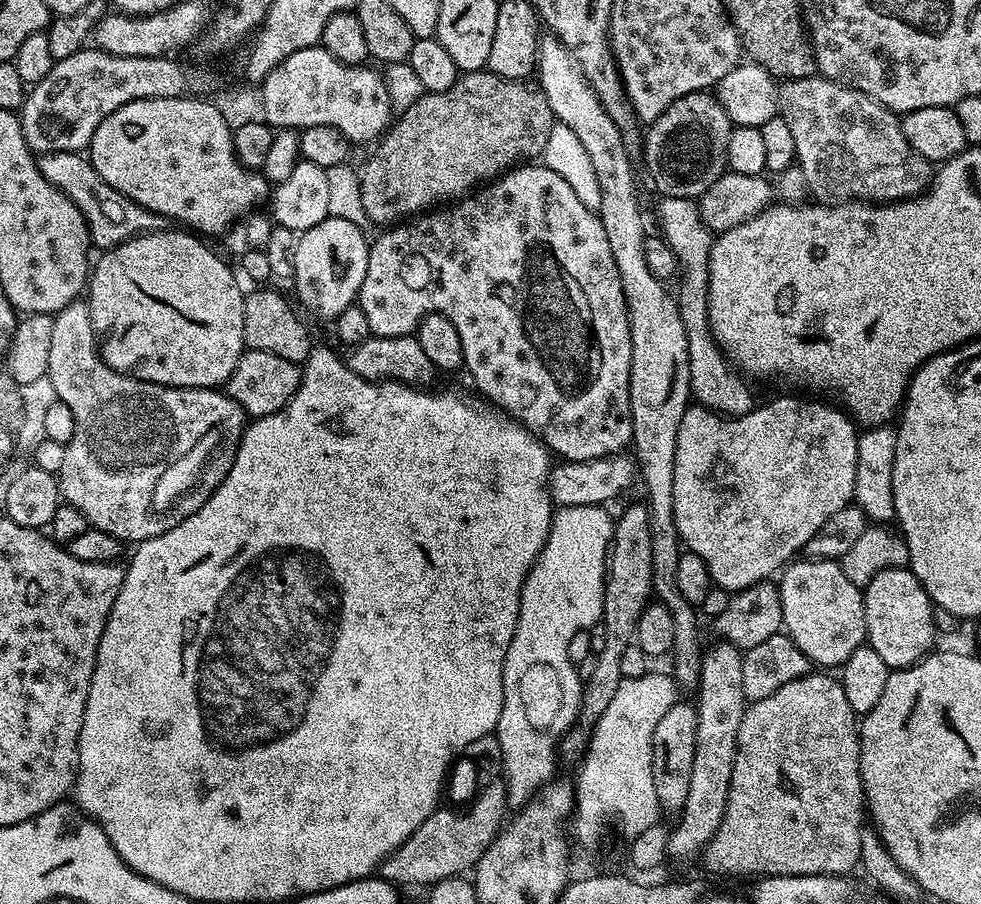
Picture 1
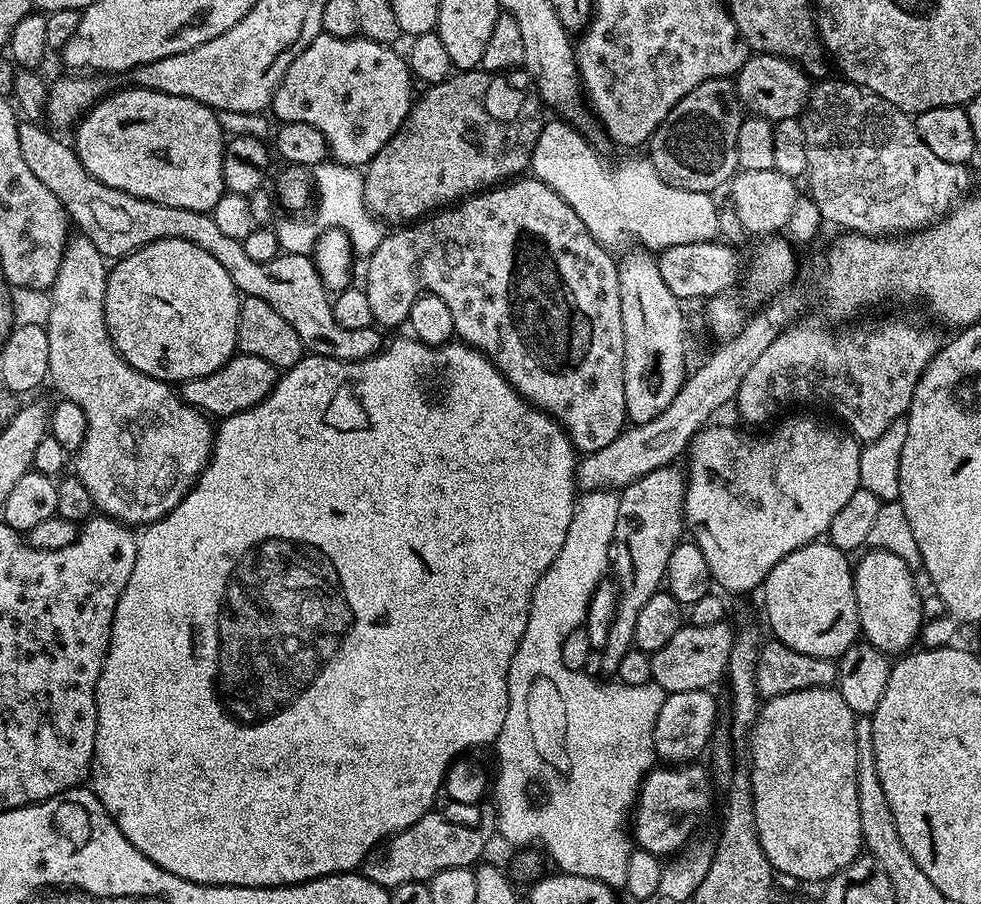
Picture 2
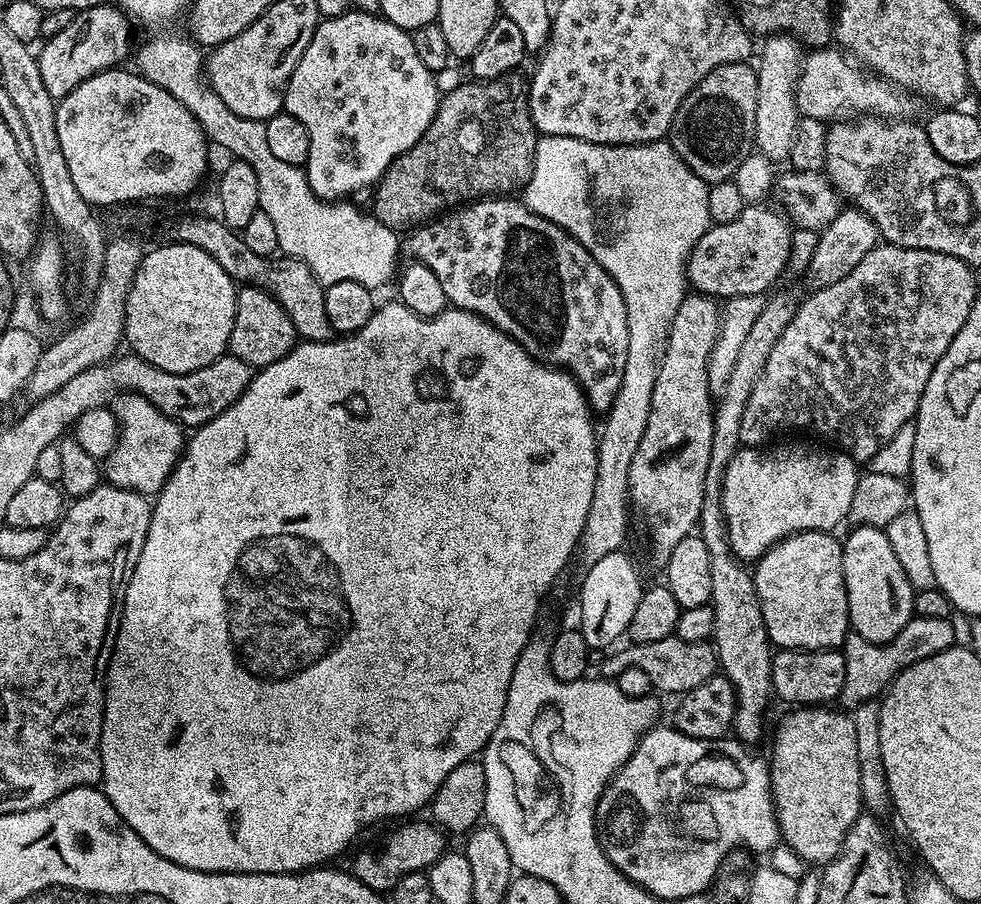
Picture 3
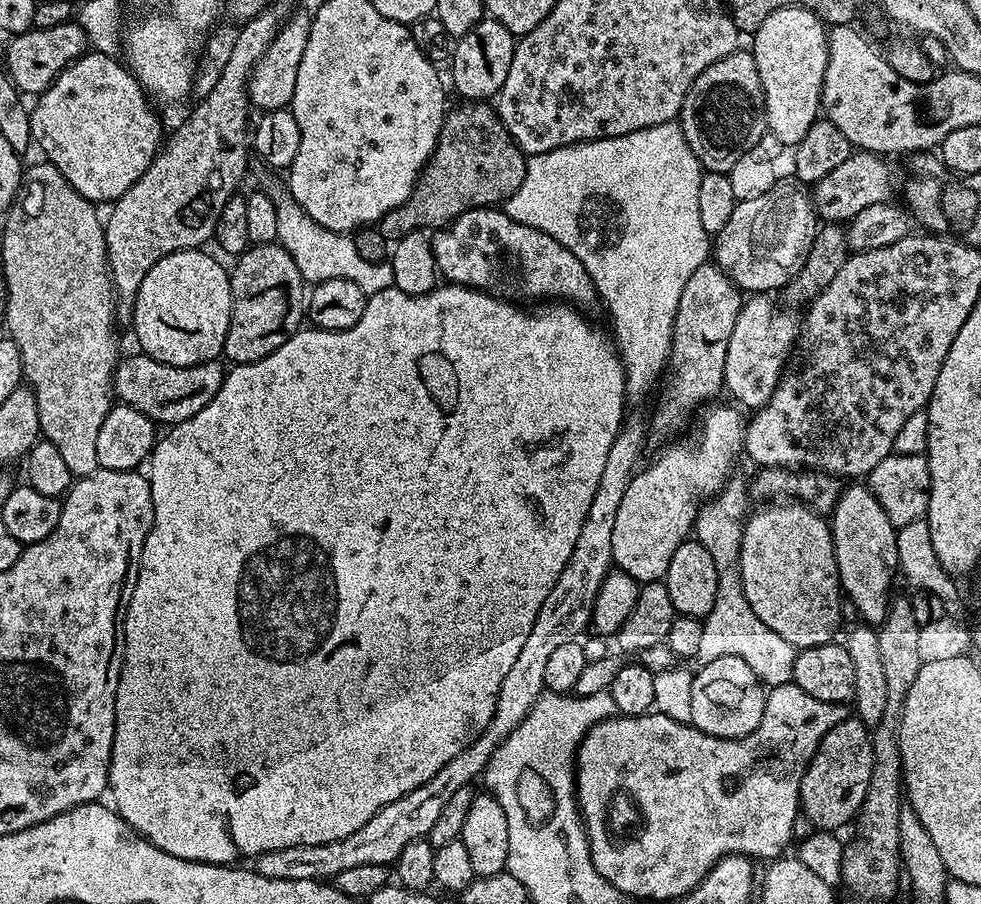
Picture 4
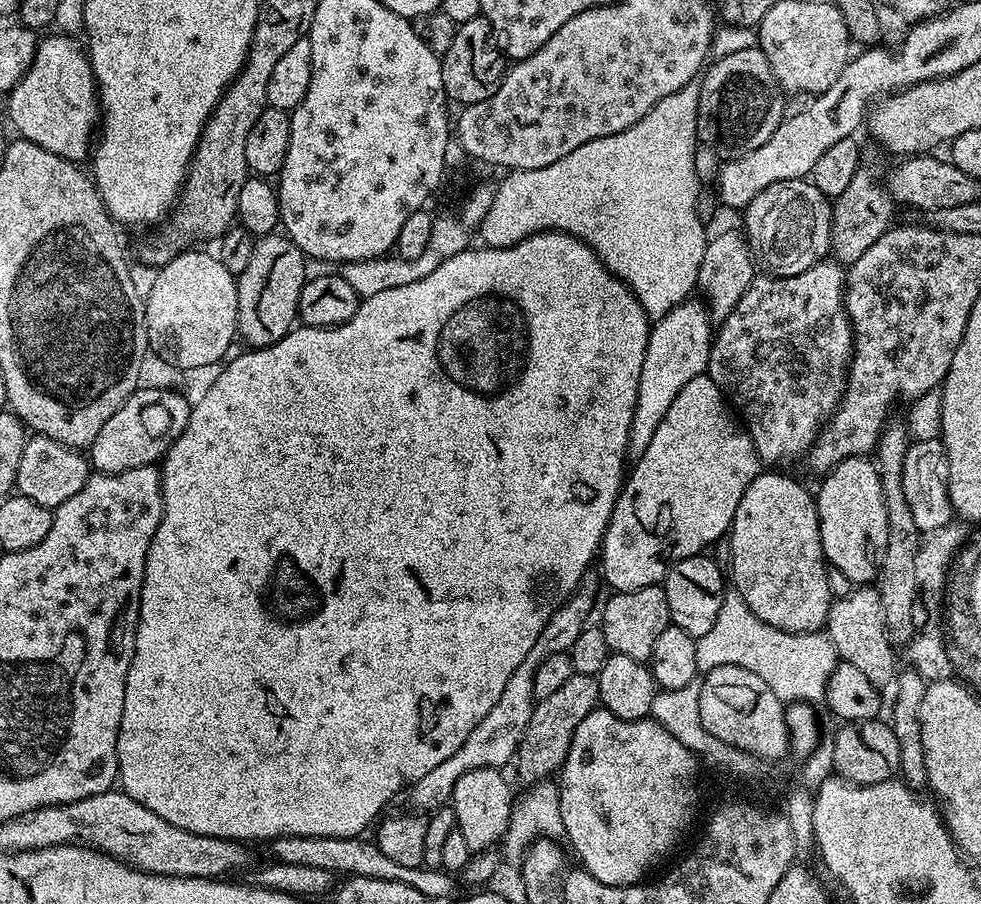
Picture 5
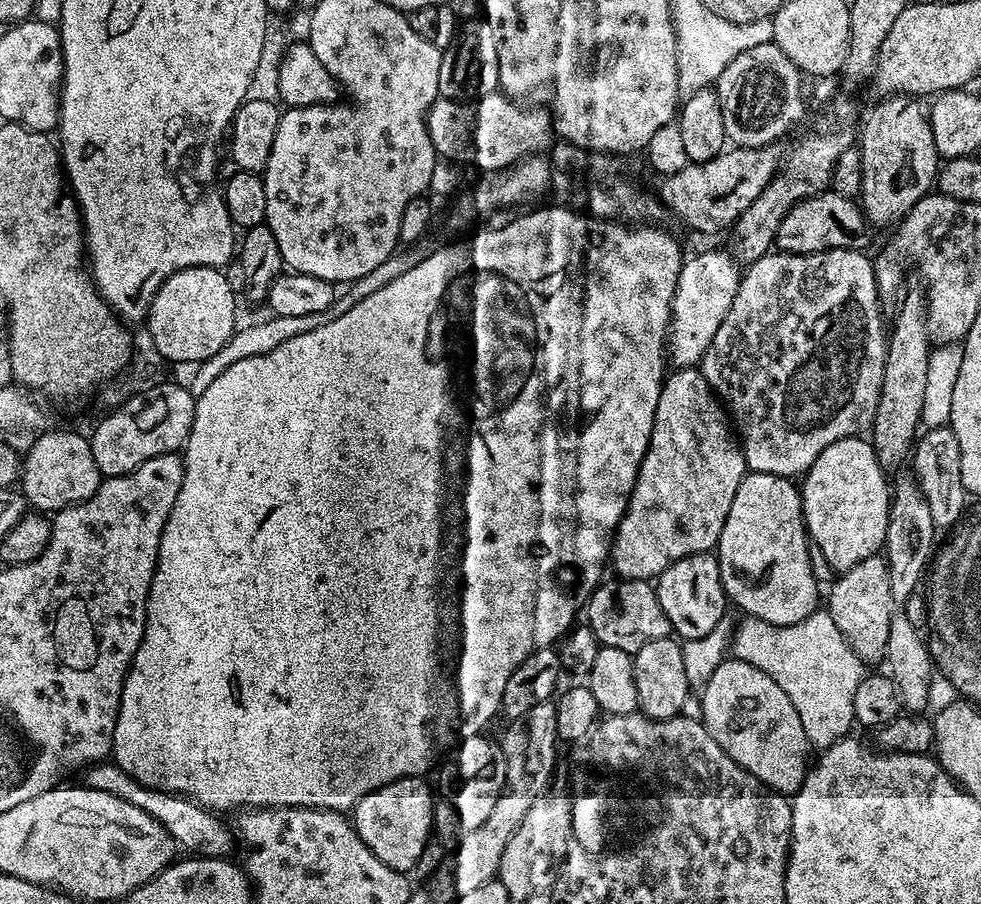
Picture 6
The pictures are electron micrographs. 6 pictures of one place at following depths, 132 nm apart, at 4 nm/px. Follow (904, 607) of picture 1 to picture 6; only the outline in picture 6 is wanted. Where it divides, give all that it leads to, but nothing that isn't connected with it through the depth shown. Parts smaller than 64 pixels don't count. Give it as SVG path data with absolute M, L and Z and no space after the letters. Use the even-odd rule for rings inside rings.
M851 436L834 442L818 454L818 458L803 473L802 499L804 501L804 527L815 551L824 555L824 560L837 573L866 562L866 558L881 555L887 542L887 522L890 501L890 480L883 466L878 462L876 451L867 439Z

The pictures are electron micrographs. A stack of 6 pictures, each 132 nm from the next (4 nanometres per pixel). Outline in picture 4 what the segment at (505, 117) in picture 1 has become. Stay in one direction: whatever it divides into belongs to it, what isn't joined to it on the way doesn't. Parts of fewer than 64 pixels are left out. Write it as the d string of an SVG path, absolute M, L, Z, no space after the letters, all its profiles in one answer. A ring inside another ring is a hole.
M464 102L461 103L461 105L461 108L456 108L453 112L451 109L451 111L445 115L444 125L440 131L436 149L433 150L432 157L428 160L427 164L424 165L424 169L421 170L420 177L416 179L416 185L408 201L404 203L401 208L395 208L387 212L378 222L378 229L380 228L381 234L388 239L388 242L395 242L399 240L401 236L405 236L411 232L443 229L445 226L451 225L452 221L455 220L457 216L470 211L471 208L490 208L503 205L504 201L509 200L516 193L518 186L522 186L522 178L526 178L526 170L528 169L525 153L521 152L520 148L512 141L512 136L508 133L506 126L500 120L500 115L496 112L495 107L488 102Z

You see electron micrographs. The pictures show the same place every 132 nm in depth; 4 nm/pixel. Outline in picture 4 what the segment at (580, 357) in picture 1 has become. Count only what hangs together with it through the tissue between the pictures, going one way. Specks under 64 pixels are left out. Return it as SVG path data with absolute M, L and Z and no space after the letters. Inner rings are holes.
M499 207L471 208L470 211L457 216L450 226L437 231L435 235L431 237L431 241L432 249L434 250L434 258L436 259L437 273L439 273L445 281L453 284L460 284L463 288L474 288L478 292L486 292L490 296L499 296L501 300L509 302L524 302L520 300L540 300L536 302L552 302L557 300L560 302L567 302L573 306L579 306L584 310L588 310L588 307L590 307L592 303L597 303L598 297L596 294L596 287L590 278L590 274L586 274L586 266L582 266L582 262L578 262L578 258L574 258L574 254L570 254L570 250L566 250L566 246L562 246L562 242L558 242L554 238L550 238L550 234L546 234L542 230L534 230L530 226L522 226L522 222L518 222L514 218L510 218Z

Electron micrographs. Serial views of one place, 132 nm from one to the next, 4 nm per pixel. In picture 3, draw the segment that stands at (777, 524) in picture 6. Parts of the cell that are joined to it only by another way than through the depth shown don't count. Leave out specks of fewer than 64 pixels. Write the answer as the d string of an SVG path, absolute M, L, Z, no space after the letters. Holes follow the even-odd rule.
M796 532L793 536L785 536L765 555L755 561L754 579L756 582L756 593L762 606L762 614L766 622L768 639L777 649L781 648L806 648L815 650L818 648L839 649L850 631L848 622L848 599L846 598L846 582L844 581L844 546L839 539L835 540L832 532Z

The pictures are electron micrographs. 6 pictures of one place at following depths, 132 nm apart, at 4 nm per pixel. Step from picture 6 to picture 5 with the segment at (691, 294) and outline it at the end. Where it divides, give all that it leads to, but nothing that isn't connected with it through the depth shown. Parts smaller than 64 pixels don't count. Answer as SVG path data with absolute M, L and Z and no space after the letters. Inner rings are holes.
M700 298L684 300L651 325L646 342L646 358L642 358L642 374L638 378L634 418L630 424L629 457L638 458L646 454L646 446L650 446L654 430L658 430L662 418L666 418L666 410L670 410L674 398L678 398L678 390L682 390L682 386L686 386L686 382L692 378L707 373L713 339L714 321L708 314L705 301Z

